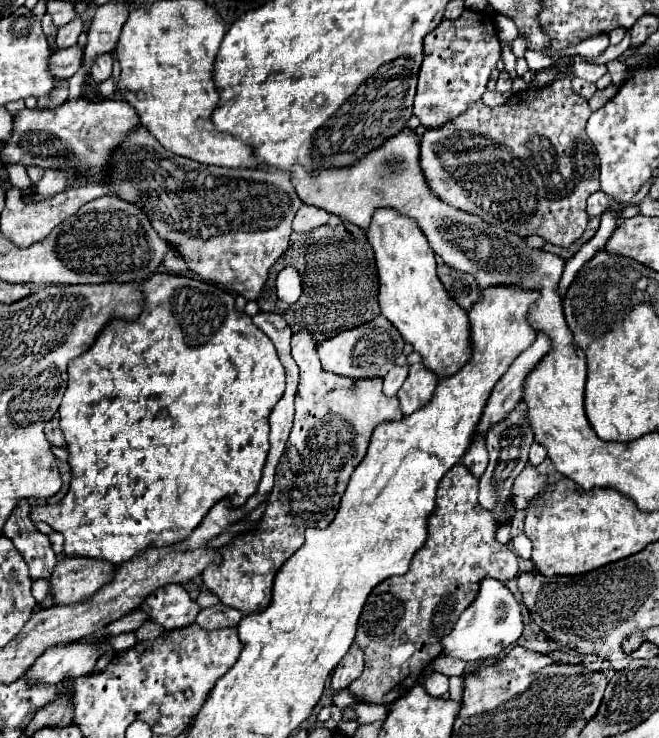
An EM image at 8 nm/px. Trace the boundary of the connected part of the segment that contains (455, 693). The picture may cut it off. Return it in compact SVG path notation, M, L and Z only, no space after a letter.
M453 676L449 678L449 698L460 702L463 695L463 677Z

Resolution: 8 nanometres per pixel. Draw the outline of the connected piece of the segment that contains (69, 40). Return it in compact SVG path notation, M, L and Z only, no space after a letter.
M74 18L70 20L66 26L58 28L58 34L56 34L56 46L58 48L68 48L68 46L74 46L78 36L82 32L82 18Z

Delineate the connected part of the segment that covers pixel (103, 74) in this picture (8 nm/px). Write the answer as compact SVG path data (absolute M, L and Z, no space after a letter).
M106 52L106 54L100 54L92 66L90 66L90 76L94 82L102 82L106 78L110 78L110 72L112 72L112 54Z

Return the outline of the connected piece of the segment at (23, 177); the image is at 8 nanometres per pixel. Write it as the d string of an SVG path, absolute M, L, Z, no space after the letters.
M10 166L8 168L8 178L10 178L10 182L12 182L12 186L18 186L18 188L22 188L22 190L26 190L26 188L30 188L30 178L28 178L28 174L26 174L26 168L24 166Z

